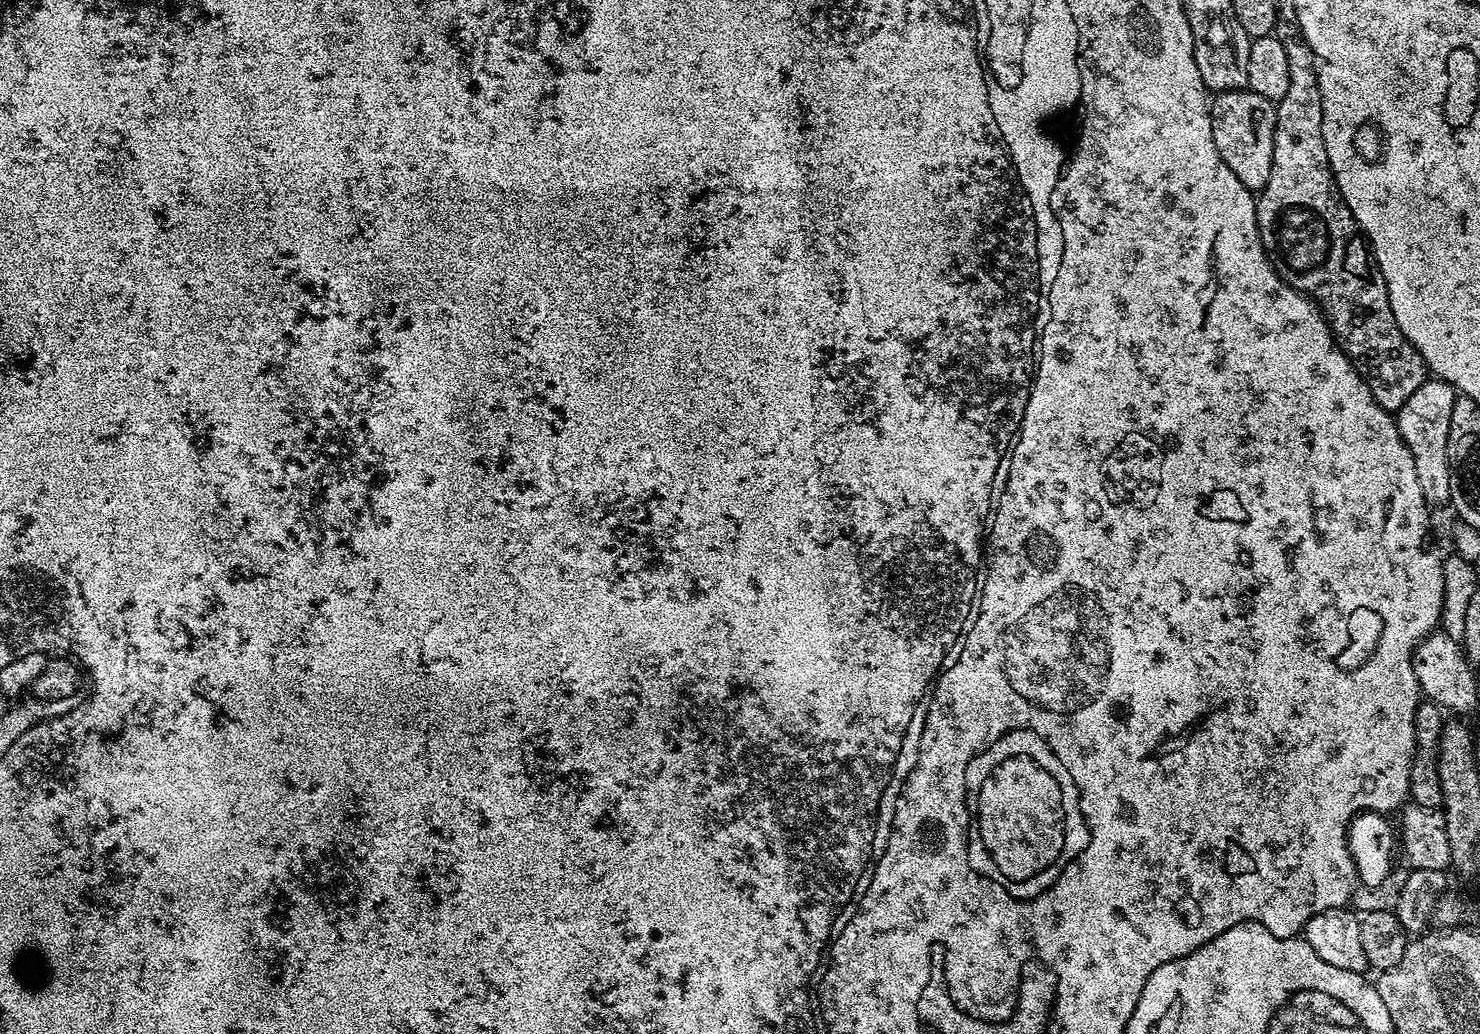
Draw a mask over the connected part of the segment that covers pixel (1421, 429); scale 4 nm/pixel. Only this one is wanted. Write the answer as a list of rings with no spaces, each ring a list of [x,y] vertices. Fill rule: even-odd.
[[[1429,378],[1422,382],[1422,386],[1418,386],[1418,390],[1414,390],[1414,394],[1410,394],[1406,406],[1402,406],[1394,413],[1398,430],[1414,458],[1414,470],[1418,470],[1418,486],[1422,486],[1422,494],[1430,506],[1436,506],[1436,504],[1447,505],[1449,503],[1448,439],[1450,438],[1450,414],[1454,411],[1454,402],[1457,395],[1456,389],[1448,385],[1445,380]]]

